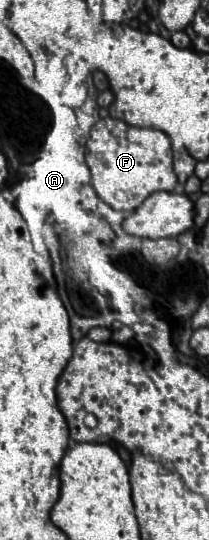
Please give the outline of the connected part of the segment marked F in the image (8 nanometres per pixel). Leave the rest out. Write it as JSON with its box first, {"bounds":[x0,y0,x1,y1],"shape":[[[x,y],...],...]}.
{"bounds":[87,117,177,211],"shape":[[[111,117],[99,119],[87,139],[87,165],[93,175],[97,195],[119,211],[137,209],[155,191],[173,191],[177,175],[173,173],[173,151],[169,137],[159,129],[131,127]]]}

